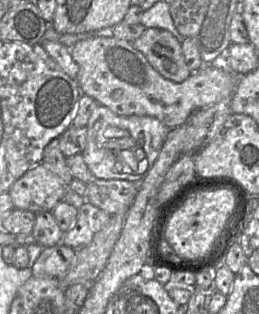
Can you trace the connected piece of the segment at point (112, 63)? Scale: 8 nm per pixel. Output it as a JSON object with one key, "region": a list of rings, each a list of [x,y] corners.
{"region":[[[114,36],[78,41],[68,48],[72,59],[79,67],[77,82],[82,94],[95,99],[98,104],[109,108],[117,115],[154,117],[170,129],[184,124],[188,117],[200,108],[214,105],[225,99],[231,99],[236,87],[237,76],[242,76],[235,75],[228,68],[216,68],[205,64],[185,81],[175,83],[158,73],[146,57],[132,46],[132,43],[117,39]]]}

